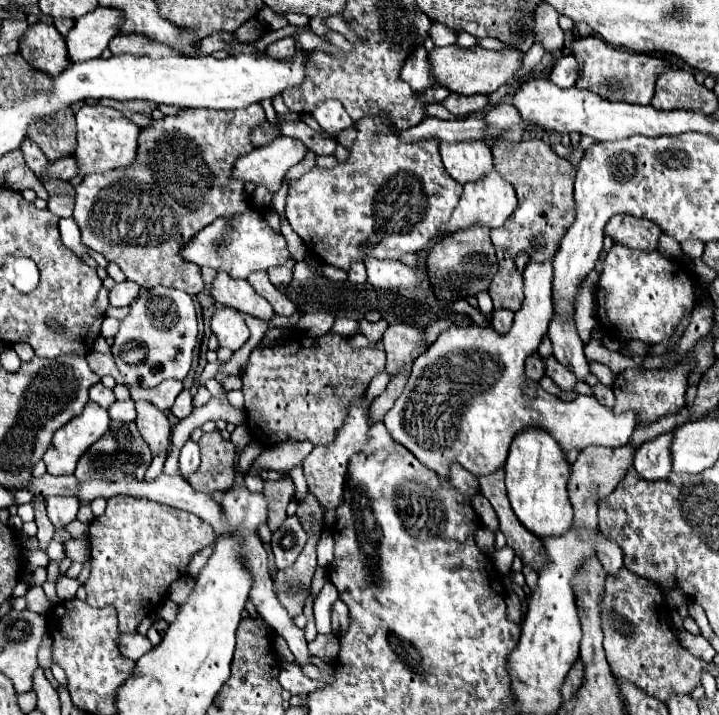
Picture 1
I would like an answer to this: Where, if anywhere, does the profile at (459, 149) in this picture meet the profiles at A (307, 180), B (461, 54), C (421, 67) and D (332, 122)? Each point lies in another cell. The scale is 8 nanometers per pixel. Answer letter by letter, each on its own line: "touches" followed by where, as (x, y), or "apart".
A: touches (445, 167)
B: apart
C: apart
D: apart

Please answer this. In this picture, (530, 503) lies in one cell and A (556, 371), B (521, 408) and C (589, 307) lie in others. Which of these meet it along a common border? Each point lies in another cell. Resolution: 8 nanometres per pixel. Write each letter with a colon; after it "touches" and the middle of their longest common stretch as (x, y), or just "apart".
A: apart
B: touches (541, 430)
C: apart

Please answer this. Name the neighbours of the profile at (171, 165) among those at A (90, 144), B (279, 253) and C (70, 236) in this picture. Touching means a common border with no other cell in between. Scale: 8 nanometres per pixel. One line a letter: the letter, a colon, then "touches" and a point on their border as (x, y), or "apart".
A: touches (122, 166)
B: touches (203, 228)
C: touches (80, 233)

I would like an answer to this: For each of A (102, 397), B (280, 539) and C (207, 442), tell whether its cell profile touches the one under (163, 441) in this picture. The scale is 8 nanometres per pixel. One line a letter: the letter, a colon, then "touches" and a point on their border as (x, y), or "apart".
A: apart
B: apart
C: apart

